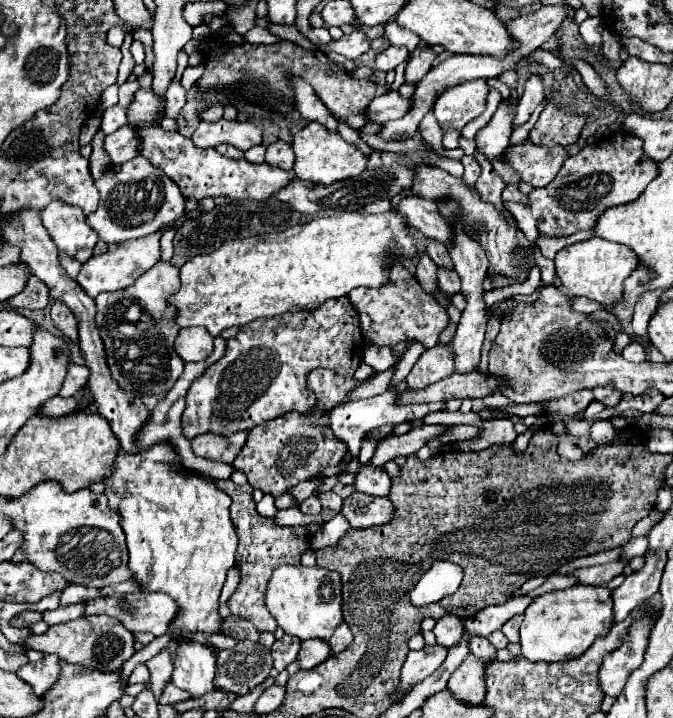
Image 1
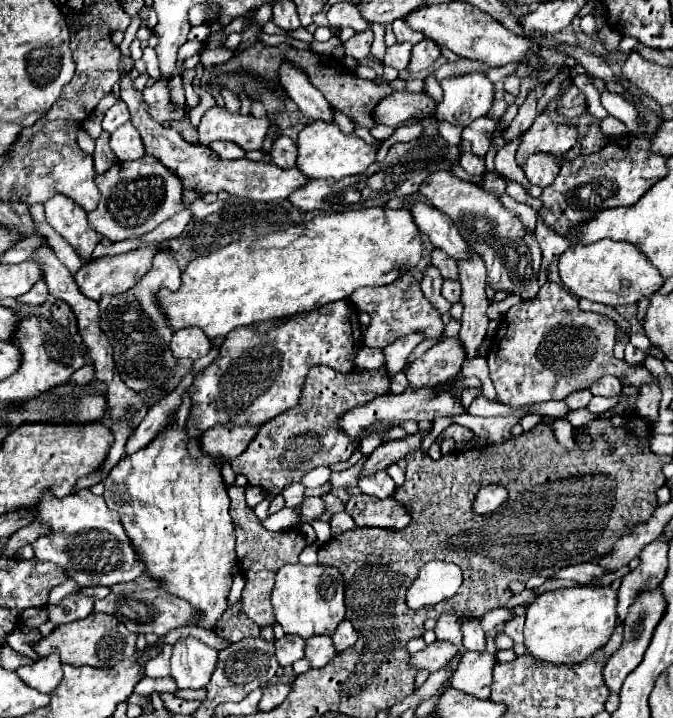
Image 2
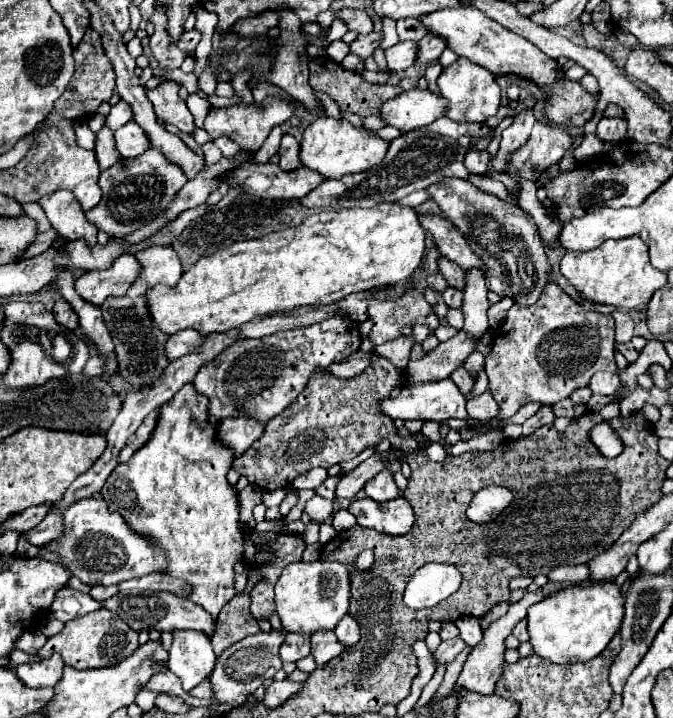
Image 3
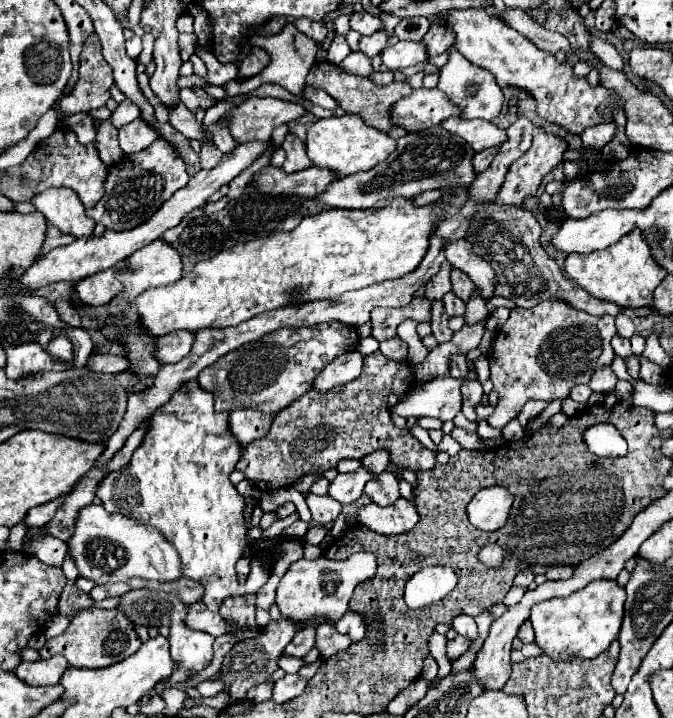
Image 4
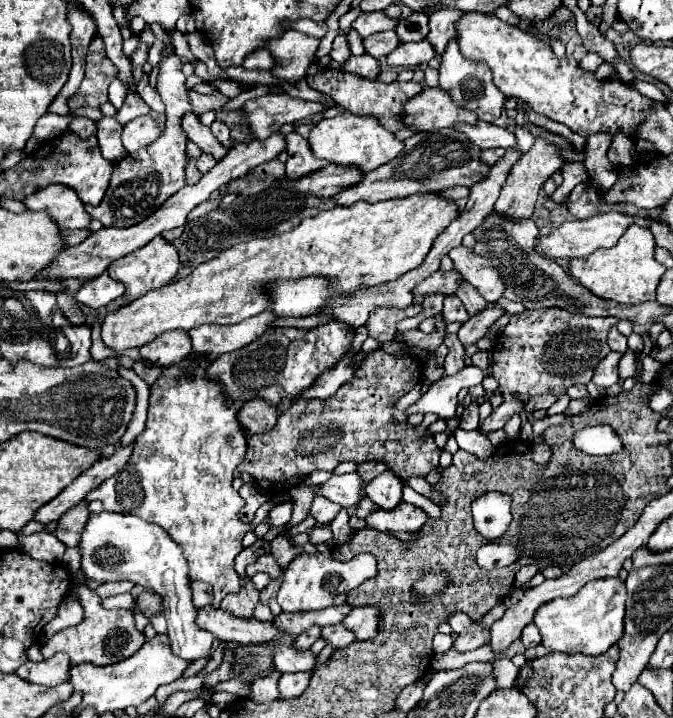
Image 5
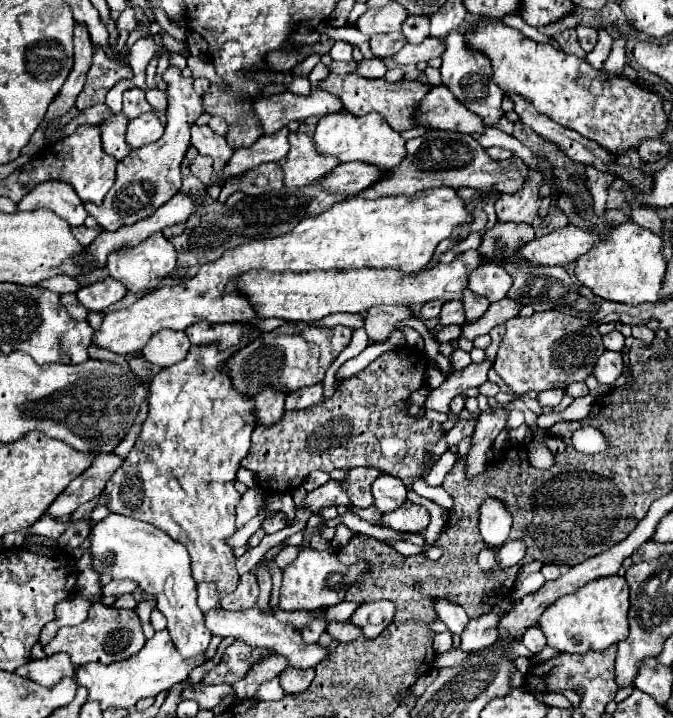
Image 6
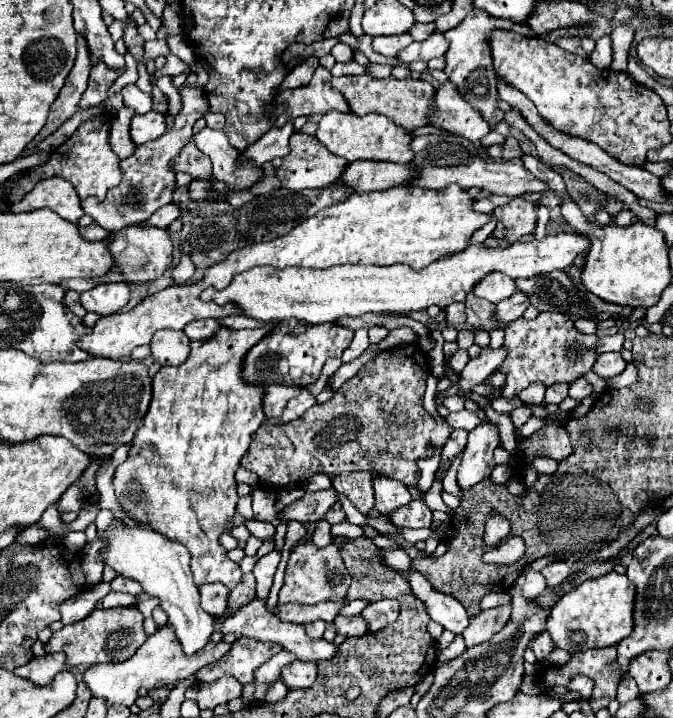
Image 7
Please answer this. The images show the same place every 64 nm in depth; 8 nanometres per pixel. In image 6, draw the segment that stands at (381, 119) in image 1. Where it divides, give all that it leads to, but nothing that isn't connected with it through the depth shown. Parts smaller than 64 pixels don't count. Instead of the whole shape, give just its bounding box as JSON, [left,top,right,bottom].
[416,86,484,134]

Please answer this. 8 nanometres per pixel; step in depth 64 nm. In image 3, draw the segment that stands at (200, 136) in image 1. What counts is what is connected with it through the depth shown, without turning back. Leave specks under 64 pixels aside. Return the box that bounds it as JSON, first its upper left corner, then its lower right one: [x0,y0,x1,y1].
[204,98,294,152]

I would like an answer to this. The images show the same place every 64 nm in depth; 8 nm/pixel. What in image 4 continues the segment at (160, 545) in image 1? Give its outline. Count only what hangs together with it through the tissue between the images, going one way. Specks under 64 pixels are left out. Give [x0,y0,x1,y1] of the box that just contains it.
[96,380,269,612]

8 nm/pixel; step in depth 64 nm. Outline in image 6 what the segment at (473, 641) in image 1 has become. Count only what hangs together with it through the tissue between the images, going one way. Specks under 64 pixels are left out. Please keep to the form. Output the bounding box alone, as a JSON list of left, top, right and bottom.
[434,600,468,634]

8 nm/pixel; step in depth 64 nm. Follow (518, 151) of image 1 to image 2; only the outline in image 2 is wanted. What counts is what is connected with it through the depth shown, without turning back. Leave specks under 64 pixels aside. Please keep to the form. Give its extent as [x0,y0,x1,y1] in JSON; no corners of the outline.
[520,156,560,188]

